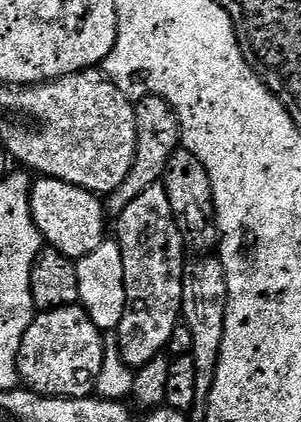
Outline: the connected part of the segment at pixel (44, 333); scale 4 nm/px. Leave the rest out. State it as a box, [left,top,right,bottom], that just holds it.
[16,304,105,398]

